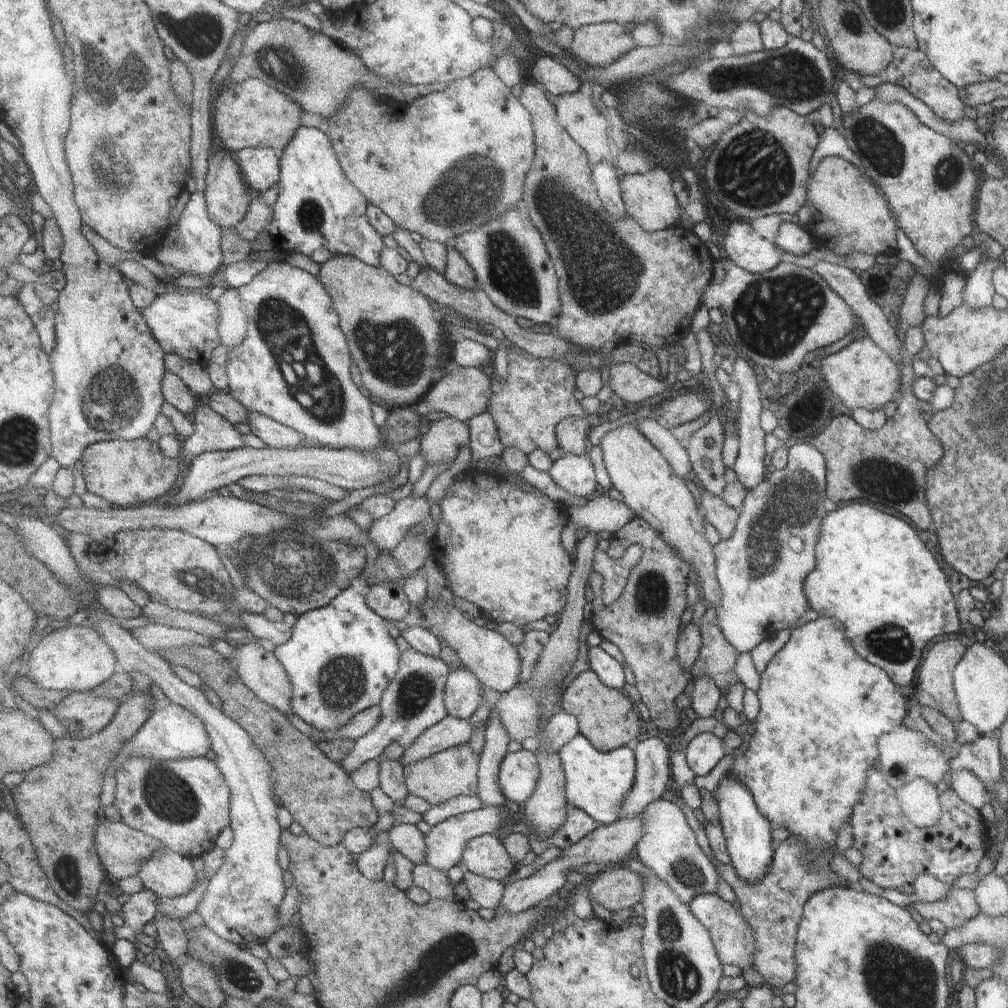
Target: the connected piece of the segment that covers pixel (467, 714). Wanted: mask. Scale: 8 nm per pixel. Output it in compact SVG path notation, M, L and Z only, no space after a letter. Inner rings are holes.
M463 664L450 672L445 686L445 705L449 714L456 718L471 719L487 702L483 689L481 680L469 666Z

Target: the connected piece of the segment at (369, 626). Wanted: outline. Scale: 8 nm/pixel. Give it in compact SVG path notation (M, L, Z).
M355 588L346 589L329 606L299 615L291 628L291 640L276 645L272 651L283 664L293 684L291 708L304 722L318 730L337 730L351 722L353 716L379 705L385 690L399 672L402 651L389 634L388 624L369 606L366 596Z

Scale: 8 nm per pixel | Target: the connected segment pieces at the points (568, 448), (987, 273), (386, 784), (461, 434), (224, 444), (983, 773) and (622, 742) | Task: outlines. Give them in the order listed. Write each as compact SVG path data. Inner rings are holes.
M571 416L557 424L557 443L564 454L585 456L589 452L587 434L589 430L589 418Z
M985 260L981 264L978 263L975 270L967 274L962 302L975 310L989 308L994 294L993 286L991 286L991 272L1001 266L1002 264L997 260Z
M389 758L381 760L380 788L396 805L402 805L409 798L404 767L399 761L389 760Z
M443 415L432 419L430 429L422 437L420 454L427 466L452 463L459 456L461 447L470 447L470 443L467 422Z
M200 400L193 416L193 422L196 427L194 433L190 437L183 439L181 455L183 466L189 464L191 468L190 465L193 462L193 458L197 458L199 454L204 454L205 452L233 451L245 447L243 438L241 438L243 434L229 420L215 412L204 400Z
M978 736L972 744L958 746L955 758L947 760L951 770L969 770L989 792L993 780L1001 779L998 741L996 736Z
M589 669L582 672L564 694L562 710L573 714L580 723L580 733L600 752L609 753L627 747L641 732L641 720L635 712L634 702L623 691L609 688Z

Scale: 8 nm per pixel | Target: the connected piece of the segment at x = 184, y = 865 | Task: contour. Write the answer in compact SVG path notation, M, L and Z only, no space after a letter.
M170 849L149 858L141 866L138 877L146 890L155 892L157 897L175 898L191 892L195 874L191 859Z

